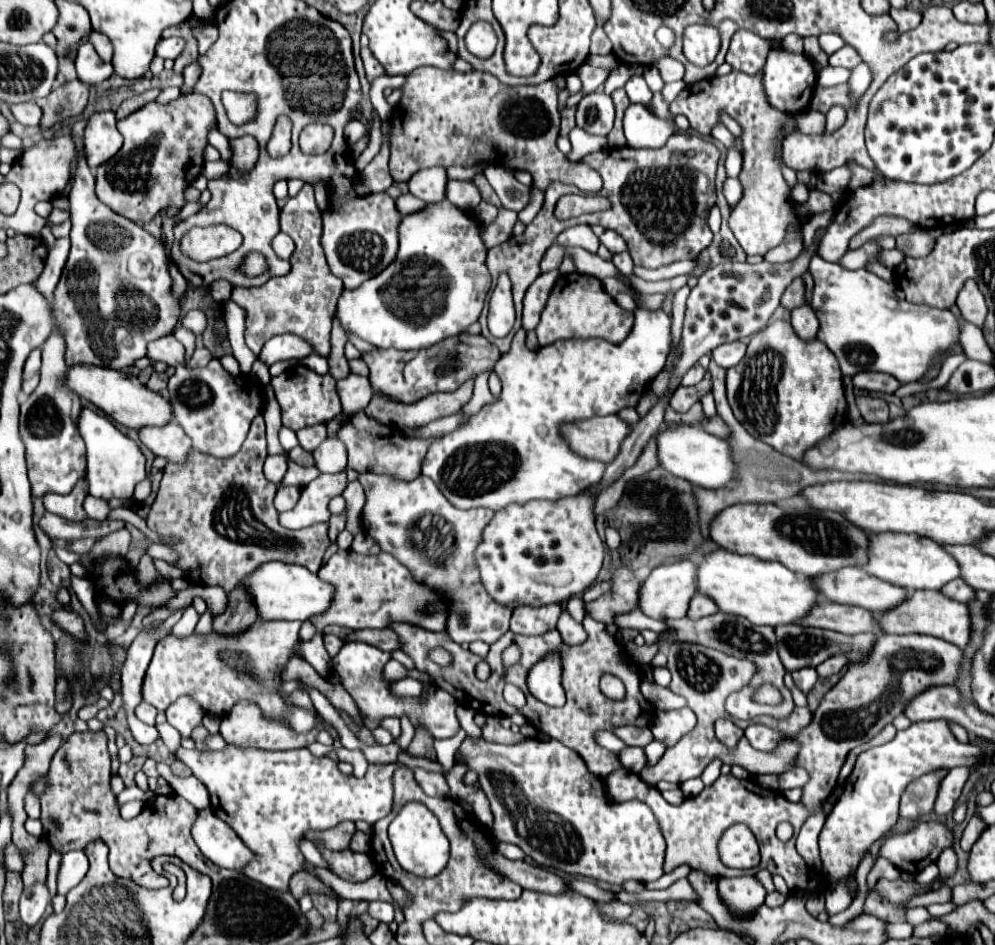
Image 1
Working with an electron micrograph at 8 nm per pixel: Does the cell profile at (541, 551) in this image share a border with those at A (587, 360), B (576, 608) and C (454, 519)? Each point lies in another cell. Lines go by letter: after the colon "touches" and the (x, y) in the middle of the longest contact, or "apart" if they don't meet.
A: touches (541, 499)
B: touches (570, 598)
C: touches (479, 570)

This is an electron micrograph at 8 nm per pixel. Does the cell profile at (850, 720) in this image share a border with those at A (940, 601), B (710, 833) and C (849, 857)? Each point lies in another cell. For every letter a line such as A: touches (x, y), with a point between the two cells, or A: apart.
A: touches (930, 636)
B: touches (796, 839)
C: touches (818, 845)

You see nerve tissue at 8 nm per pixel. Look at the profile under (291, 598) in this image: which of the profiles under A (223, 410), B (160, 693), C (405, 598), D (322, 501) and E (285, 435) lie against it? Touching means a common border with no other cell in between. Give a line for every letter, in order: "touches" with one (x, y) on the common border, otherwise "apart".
A: apart
B: touches (279, 619)
C: touches (334, 595)
D: apart
E: apart

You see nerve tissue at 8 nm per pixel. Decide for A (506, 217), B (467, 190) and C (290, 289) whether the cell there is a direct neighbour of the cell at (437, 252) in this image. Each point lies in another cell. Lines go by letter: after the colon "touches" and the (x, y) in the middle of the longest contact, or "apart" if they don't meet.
A: touches (481, 238)
B: touches (456, 206)
C: touches (336, 303)

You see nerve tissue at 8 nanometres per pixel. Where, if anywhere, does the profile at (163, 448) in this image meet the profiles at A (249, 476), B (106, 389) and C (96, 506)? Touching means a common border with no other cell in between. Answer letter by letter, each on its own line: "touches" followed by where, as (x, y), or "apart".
A: touches (181, 464)
B: touches (156, 425)
C: apart

